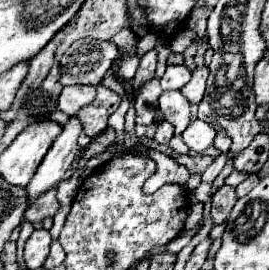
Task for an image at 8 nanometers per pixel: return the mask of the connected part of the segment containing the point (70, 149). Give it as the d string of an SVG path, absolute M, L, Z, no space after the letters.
M70 117L68 125L62 129L46 157L42 159L36 175L32 181L26 185L26 199L28 205L36 203L40 195L44 195L50 189L56 189L60 181L66 177L66 171L74 165L78 157L78 135L82 133L82 123L78 117Z

